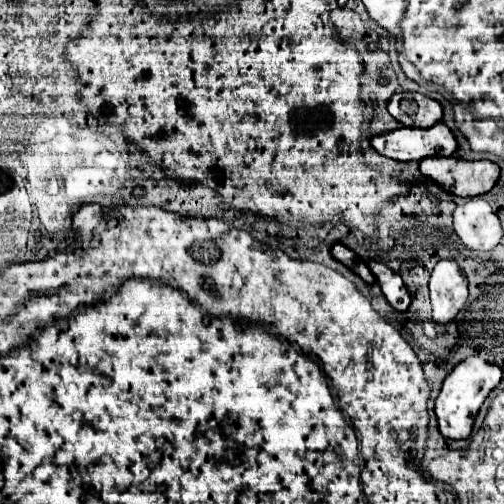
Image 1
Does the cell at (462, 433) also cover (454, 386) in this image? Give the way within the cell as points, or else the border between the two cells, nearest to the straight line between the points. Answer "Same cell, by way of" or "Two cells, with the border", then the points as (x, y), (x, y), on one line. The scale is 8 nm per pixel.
Same cell, by way of (464, 400)

